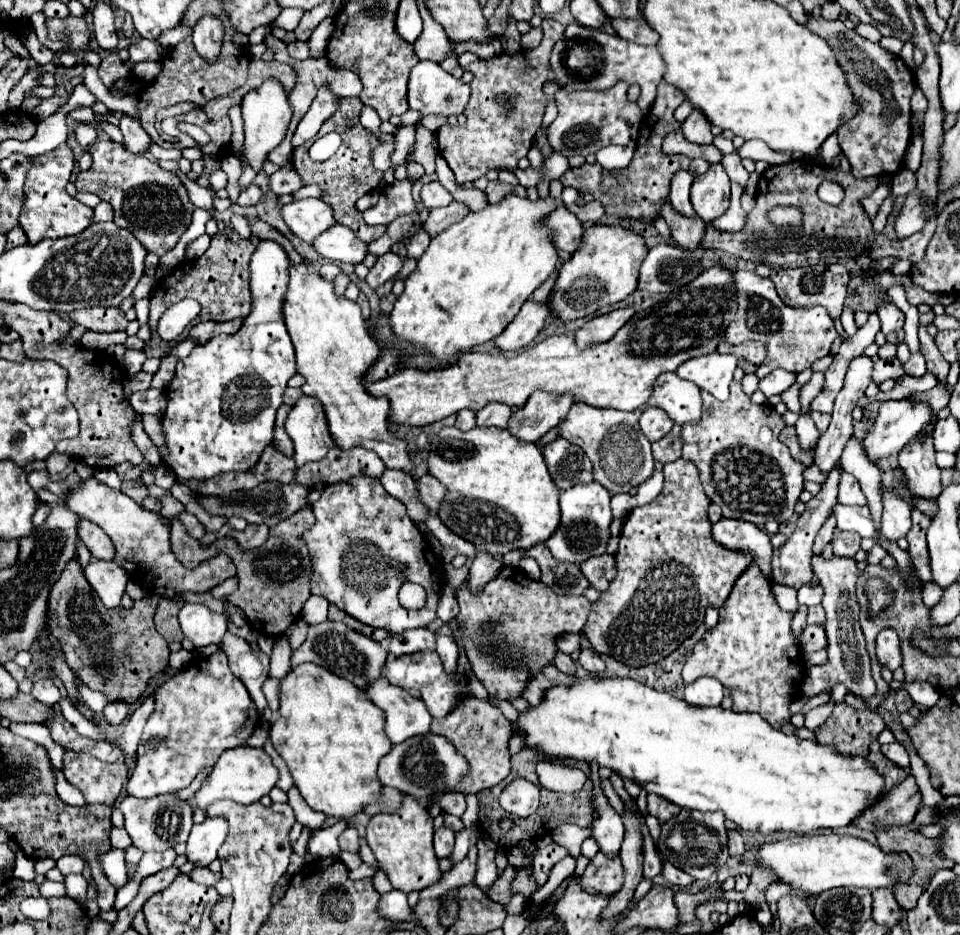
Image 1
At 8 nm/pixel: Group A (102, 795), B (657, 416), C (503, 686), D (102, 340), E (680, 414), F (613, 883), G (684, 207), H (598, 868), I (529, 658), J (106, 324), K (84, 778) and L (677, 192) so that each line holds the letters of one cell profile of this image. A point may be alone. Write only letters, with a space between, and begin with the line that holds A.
A K
B
C I
D
E
F H
G L
J

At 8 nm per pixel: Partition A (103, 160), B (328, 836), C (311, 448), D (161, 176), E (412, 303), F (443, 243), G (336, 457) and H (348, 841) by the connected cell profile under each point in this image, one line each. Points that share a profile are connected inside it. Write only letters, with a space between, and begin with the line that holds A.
A D
B
C
E F
G
H

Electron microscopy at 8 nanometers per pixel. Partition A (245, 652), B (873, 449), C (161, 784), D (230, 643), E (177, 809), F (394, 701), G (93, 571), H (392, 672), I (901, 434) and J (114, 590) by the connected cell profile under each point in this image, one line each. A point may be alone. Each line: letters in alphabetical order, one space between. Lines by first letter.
A D
B I
C
E
F
G J
H

